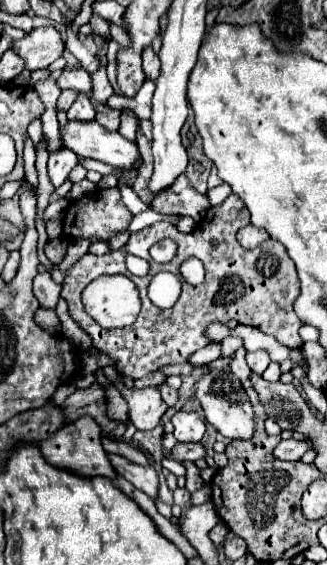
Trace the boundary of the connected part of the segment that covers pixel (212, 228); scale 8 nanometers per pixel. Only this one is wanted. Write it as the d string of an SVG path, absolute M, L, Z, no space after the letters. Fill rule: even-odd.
M231 194L223 204L209 208L205 220L189 234L181 234L167 220L155 222L153 226L147 226L141 232L131 234L129 242L115 252L109 252L103 256L93 256L93 254L81 256L65 274L61 298L67 302L71 318L91 336L93 346L101 354L105 352L109 358L113 358L119 374L131 376L133 380L143 378L149 372L155 372L167 364L185 362L193 352L197 352L199 348L211 342L205 336L205 328L213 322L229 324L229 320L237 320L239 324L259 328L261 332L277 338L277 342L287 348L301 348L303 340L299 338L297 330L303 326L303 322L297 318L293 310L293 300L299 296L299 278L295 272L295 264L287 256L285 246L281 246L277 240L267 240L253 250L245 250L243 246L239 246L239 242L235 240L235 234L239 228L247 224L249 224L249 210L241 202L241 198L237 198L237 194ZM167 236L171 236L171 240L179 244L177 258L171 264L157 264L149 256L149 248ZM139 252L145 252L145 260L151 264L147 276L131 278L141 294L141 304L143 304L141 312L135 324L131 326L103 330L97 322L93 322L93 318L85 314L81 292L89 282L93 282L101 274L129 274L125 268L125 256L139 254ZM191 256L203 262L205 280L199 286L191 286L183 282L183 292L177 302L177 308L171 308L171 310L155 308L149 302L149 298L145 298L151 278L161 270L169 270L179 276L179 264ZM223 282L225 282L225 288L221 288Z

